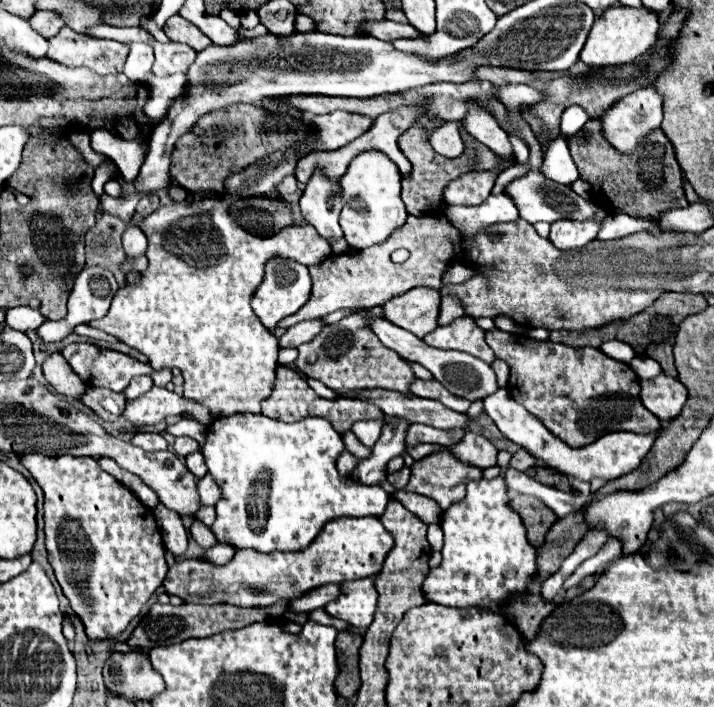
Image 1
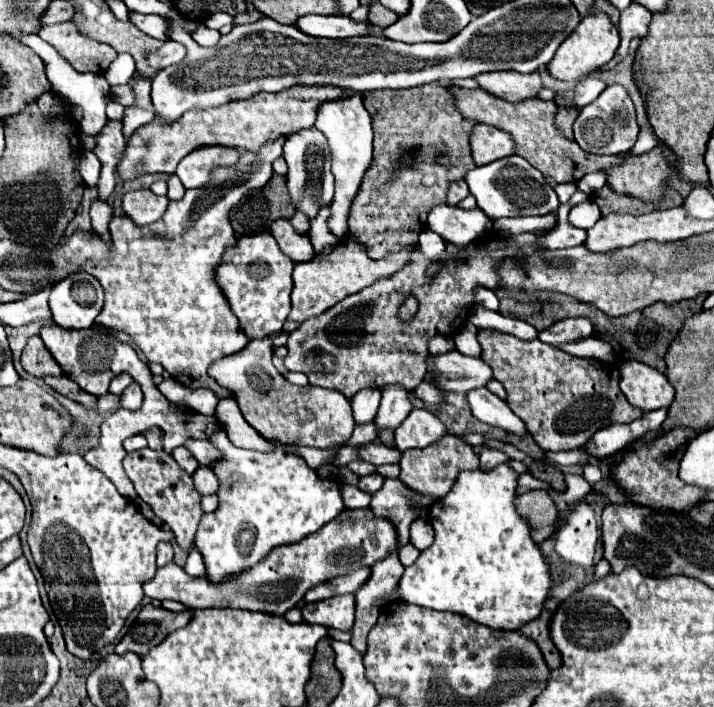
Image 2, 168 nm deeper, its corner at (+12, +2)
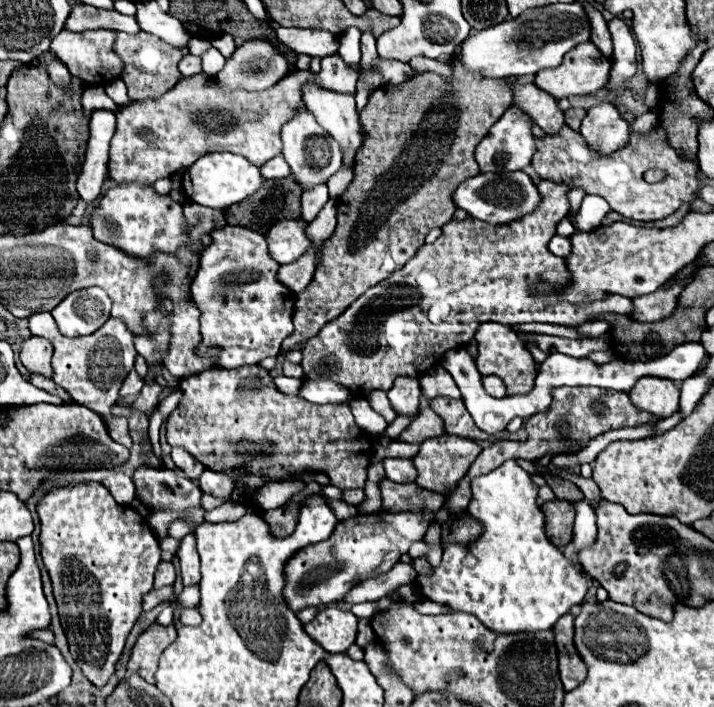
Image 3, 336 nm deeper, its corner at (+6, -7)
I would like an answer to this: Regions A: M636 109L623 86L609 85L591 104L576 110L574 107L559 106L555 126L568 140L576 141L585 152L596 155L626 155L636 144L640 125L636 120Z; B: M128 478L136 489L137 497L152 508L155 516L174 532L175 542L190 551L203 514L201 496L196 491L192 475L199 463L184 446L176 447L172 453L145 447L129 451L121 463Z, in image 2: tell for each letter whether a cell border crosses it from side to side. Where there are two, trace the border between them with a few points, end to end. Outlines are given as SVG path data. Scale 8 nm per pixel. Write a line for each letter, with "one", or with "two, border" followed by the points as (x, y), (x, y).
A: two, border (579, 110), (572, 124), (575, 140)
B: two, border (171, 453), (179, 467), (191, 475)

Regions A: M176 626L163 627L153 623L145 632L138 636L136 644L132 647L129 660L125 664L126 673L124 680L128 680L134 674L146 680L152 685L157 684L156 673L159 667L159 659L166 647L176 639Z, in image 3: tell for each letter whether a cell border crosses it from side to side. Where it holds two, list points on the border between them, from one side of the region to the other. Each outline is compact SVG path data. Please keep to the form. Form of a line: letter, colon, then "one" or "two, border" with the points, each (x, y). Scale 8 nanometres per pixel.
A: one

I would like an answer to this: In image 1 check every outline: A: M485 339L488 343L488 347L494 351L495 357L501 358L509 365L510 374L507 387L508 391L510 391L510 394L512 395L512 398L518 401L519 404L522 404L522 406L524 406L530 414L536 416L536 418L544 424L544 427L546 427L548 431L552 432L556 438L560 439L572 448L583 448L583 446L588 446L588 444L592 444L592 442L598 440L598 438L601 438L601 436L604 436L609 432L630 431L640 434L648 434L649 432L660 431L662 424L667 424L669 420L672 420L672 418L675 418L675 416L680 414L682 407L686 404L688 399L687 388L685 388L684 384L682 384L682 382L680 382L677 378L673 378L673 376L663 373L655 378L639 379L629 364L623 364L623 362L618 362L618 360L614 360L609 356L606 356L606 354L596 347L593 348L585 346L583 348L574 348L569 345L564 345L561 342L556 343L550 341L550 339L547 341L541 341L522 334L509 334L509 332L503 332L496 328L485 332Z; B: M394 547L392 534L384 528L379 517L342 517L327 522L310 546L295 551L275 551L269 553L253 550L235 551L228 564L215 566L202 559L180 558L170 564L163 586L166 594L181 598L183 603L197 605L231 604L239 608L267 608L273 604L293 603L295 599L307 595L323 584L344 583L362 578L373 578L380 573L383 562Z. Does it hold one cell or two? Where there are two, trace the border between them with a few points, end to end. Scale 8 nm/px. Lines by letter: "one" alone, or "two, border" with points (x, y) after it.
A: two, border (639, 379), (638, 397), (641, 403), (662, 423)
B: one

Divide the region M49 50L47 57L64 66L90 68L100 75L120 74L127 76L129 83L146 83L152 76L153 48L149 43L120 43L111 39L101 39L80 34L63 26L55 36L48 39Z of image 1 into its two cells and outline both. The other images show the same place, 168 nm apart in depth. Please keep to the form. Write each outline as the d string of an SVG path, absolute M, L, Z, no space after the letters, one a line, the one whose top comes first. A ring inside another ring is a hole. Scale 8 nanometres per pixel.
M63 26L48 39L47 57L64 66L90 68L100 75L120 74L129 53L129 43L80 34Z
M129 43L129 53L126 57L122 73L129 83L146 83L152 76L153 48L149 43Z

